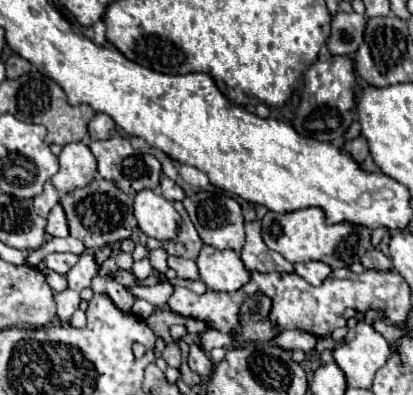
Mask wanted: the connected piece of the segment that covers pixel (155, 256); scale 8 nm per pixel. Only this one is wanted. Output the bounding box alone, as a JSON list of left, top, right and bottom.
[149,247,167,273]

